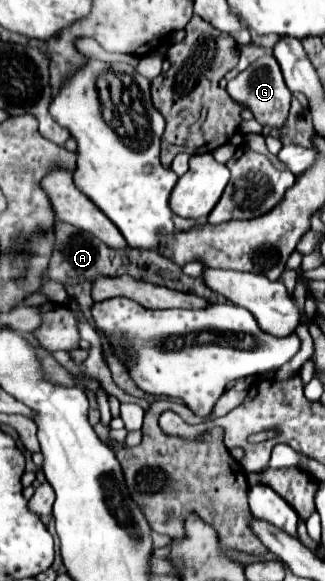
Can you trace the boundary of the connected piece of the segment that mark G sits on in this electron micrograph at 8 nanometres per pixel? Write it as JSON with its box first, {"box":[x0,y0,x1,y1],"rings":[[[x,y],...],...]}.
{"box":[226,56,292,126],"rings":[[[264,56],[264,58],[258,58],[256,62],[252,62],[244,72],[240,72],[234,80],[228,82],[226,90],[236,102],[250,108],[254,112],[254,118],[260,124],[270,124],[270,126],[282,126],[284,124],[284,120],[288,116],[292,94],[290,94],[286,82],[282,78],[282,72],[280,72],[274,56]]]}

